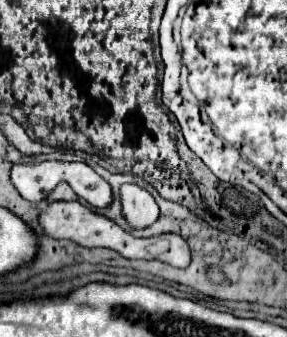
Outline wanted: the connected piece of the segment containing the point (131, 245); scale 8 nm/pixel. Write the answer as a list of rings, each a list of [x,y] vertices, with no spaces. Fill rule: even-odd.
[[[49,202],[45,210],[39,212],[39,226],[51,238],[67,238],[85,248],[113,248],[125,258],[145,258],[145,260],[163,260],[171,266],[189,266],[191,264],[191,250],[183,236],[179,234],[159,234],[151,238],[135,238],[123,228],[119,228],[111,218],[105,214],[93,212],[91,208],[83,206],[81,202]]]

